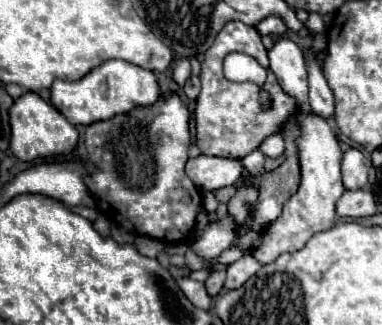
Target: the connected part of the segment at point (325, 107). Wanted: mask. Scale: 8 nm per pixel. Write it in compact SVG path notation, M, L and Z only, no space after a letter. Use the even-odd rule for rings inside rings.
M319 34L319 36L315 36L311 50L307 52L307 70L309 70L307 82L309 82L311 110L323 118L329 118L329 116L333 116L333 92L331 92L331 88L321 72L321 66L315 60L315 54L321 48L325 48L325 44L327 44L327 38L323 34Z

